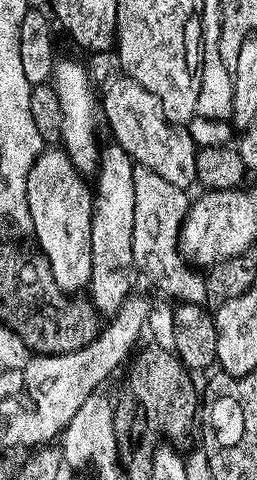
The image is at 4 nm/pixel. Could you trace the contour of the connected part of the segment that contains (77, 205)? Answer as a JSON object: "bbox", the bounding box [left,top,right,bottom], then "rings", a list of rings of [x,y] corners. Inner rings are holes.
{"bbox":[26,148,92,296],"rings":[[[45,148],[38,156],[38,160],[34,160],[34,166],[30,168],[30,176],[26,180],[26,200],[29,204],[30,220],[32,221],[30,230],[31,233],[36,233],[36,242],[38,245],[39,253],[44,255],[44,259],[50,264],[50,272],[54,276],[54,280],[58,284],[58,288],[62,288],[64,293],[72,296],[77,292],[82,291],[89,285],[91,280],[91,224],[92,224],[92,199],[90,190],[84,184],[85,179],[74,168],[74,164],[68,159],[68,155],[60,148]]]}

